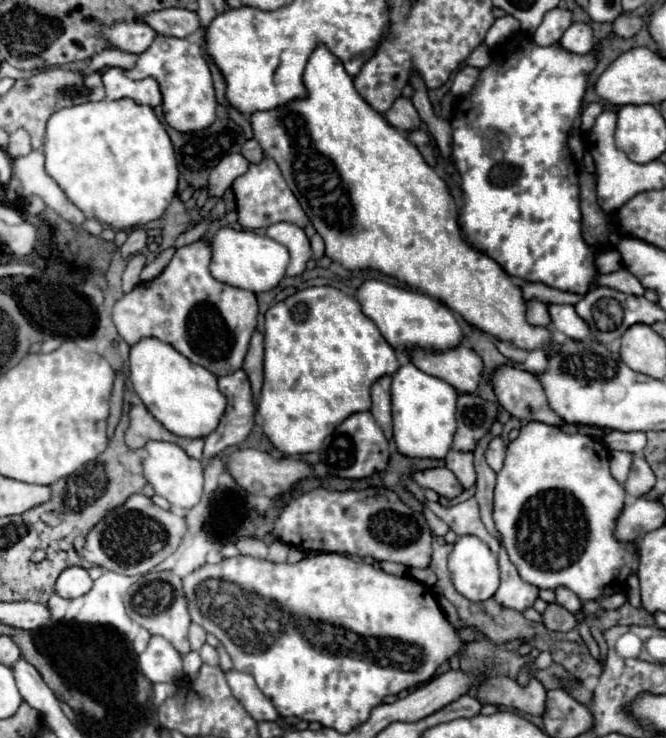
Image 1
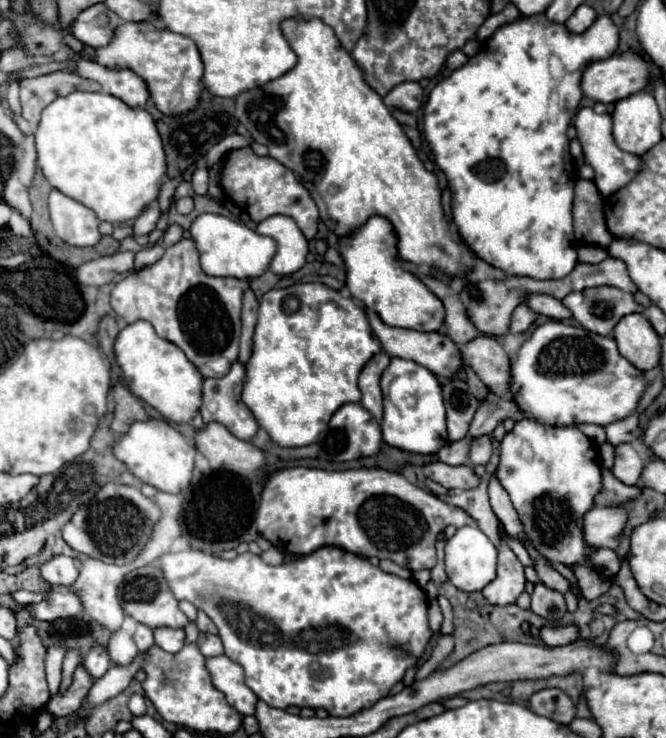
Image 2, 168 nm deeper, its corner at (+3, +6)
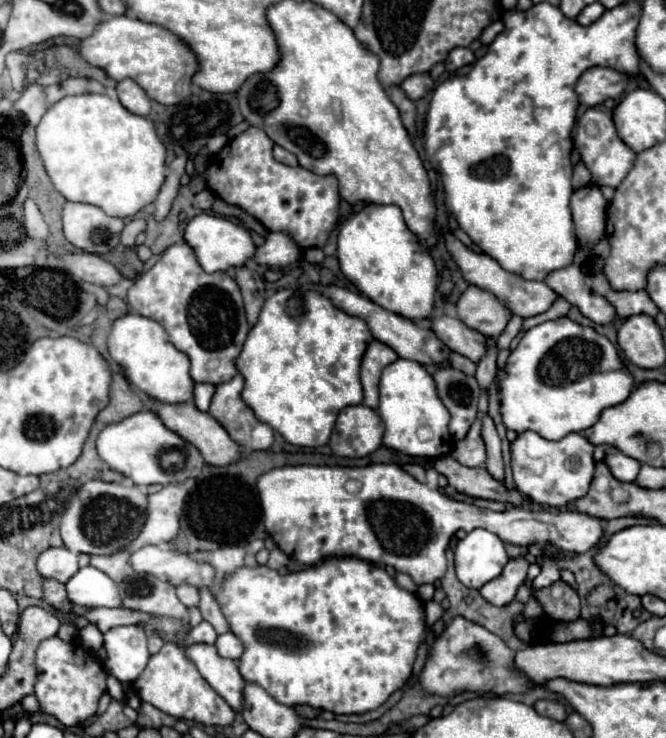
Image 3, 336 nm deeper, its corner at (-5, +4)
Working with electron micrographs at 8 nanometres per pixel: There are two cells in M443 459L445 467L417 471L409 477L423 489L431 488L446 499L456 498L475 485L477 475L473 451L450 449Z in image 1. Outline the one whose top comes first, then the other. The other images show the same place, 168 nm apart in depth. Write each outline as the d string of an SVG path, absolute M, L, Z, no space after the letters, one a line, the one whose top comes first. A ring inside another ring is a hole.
M450 449L443 458L445 468L448 468L455 474L465 489L470 489L475 485L477 475L474 468L473 451L455 451Z
M445 467L417 471L409 477L423 489L431 488L446 499L456 498L465 490L455 474Z

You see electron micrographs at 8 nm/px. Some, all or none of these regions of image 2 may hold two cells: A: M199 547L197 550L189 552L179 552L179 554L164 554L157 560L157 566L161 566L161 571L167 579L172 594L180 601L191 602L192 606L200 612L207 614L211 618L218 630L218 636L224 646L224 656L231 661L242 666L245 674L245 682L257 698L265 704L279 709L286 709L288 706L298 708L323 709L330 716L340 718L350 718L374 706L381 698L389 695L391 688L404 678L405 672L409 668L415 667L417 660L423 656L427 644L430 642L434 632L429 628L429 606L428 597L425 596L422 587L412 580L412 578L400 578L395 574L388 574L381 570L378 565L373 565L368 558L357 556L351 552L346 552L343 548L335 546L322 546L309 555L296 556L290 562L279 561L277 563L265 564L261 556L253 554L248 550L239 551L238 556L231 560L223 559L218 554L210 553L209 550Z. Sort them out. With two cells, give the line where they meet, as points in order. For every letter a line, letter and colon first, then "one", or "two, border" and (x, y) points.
A: one

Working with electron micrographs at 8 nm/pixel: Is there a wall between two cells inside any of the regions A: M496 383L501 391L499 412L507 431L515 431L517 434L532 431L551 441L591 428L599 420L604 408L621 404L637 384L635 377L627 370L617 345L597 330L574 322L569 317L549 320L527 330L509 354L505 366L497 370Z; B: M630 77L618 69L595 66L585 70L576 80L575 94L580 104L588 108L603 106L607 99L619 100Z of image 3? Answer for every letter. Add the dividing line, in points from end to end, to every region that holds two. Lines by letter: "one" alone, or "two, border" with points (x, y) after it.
A: one
B: one

